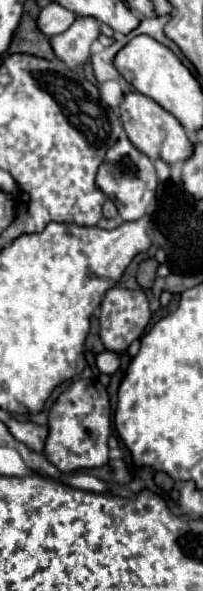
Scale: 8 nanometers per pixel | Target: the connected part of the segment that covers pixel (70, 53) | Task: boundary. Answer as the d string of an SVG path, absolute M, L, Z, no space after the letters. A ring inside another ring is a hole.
M77 17L65 33L51 37L55 55L71 69L83 65L91 55L91 43L99 37L99 25L95 17Z

